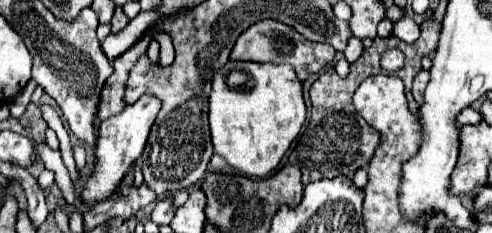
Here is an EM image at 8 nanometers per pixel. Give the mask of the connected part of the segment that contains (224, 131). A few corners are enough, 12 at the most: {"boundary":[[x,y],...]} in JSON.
{"boundary":[[229,60],[213,78],[215,152],[269,176],[307,106],[289,64]]}

